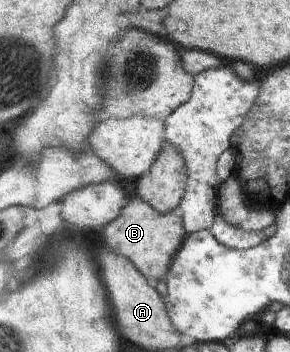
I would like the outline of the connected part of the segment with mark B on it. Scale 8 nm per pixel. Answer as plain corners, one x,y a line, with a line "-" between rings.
136,194
129,205
123,209
122,215
105,227
107,245
115,253
131,257
131,261
134,261
142,273
147,273
147,277
151,277
151,281
161,281
167,269
170,269
169,265
185,237
185,231
181,229
181,219
183,217
178,210
161,213
151,205
151,201

